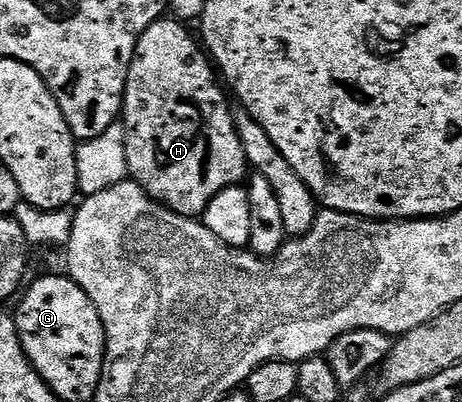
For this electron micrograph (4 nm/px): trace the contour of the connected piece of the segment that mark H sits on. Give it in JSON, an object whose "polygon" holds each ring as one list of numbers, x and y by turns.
{"polygon":[[163,17,144,29,128,73,121,118,126,129,129,178,169,211,201,217,216,193,239,186,247,178,248,164,244,145,240,145,236,133,231,100,199,40,195,36,194,40,181,26,185,27,177,18]]}

